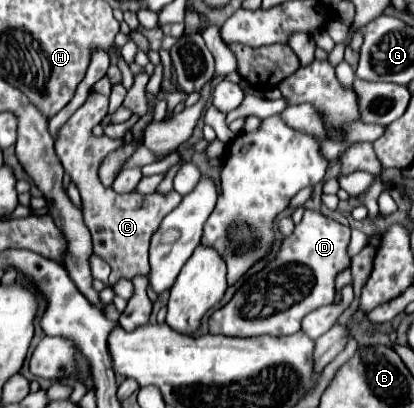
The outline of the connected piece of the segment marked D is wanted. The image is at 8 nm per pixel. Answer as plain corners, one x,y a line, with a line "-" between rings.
304,211
302,221
294,233
282,241
276,257
268,261
260,273
252,275
224,307
210,315
208,331
230,337
256,337
266,333
292,335
300,331
304,315
334,301
336,275
350,267
348,241
344,225
318,211

